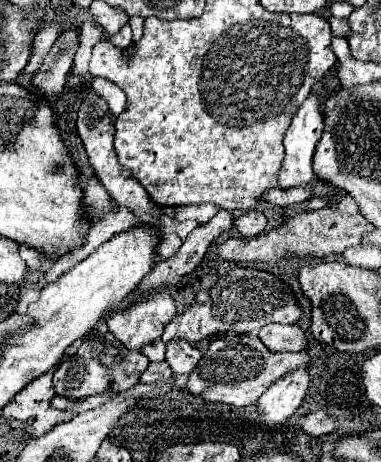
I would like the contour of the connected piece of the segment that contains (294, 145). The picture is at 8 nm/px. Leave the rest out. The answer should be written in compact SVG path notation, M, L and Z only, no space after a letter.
M309 96L299 112L295 114L289 130L285 132L285 138L283 138L283 146L285 146L285 158L283 158L283 164L281 164L281 174L279 174L279 188L281 190L289 190L293 186L301 186L301 184L307 184L315 178L315 172L311 168L313 164L313 154L315 154L315 146L321 138L321 132L323 132L323 114L319 110L319 98L317 96Z

